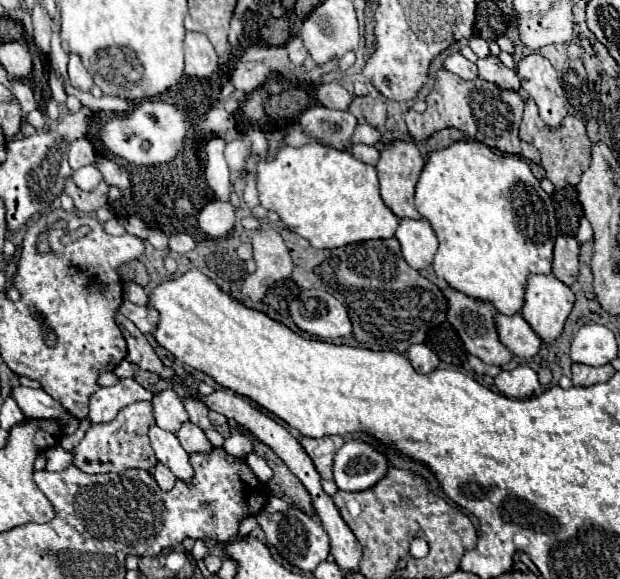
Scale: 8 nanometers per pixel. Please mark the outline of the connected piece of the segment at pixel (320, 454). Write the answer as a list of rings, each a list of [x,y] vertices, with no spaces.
[[[333,435],[333,437],[323,437],[323,439],[301,437],[299,443],[305,449],[305,453],[311,457],[317,473],[323,479],[333,479],[333,455],[337,453],[337,449],[345,441],[341,437],[337,437],[337,435]]]

